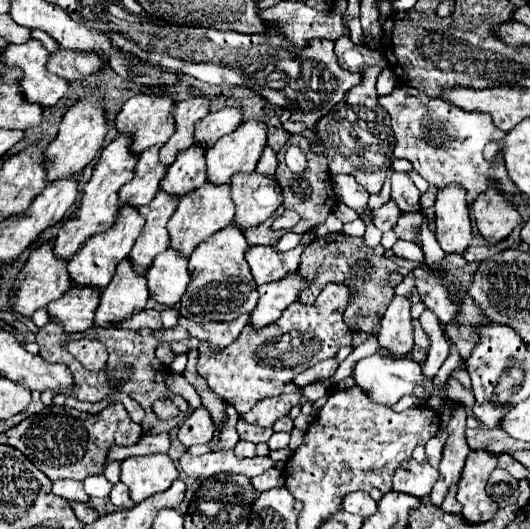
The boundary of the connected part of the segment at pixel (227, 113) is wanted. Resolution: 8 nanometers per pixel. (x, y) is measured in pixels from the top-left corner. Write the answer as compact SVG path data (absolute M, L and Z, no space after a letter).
M225 106L219 112L207 114L195 124L195 144L209 150L221 136L233 132L243 120L243 110L239 106Z

